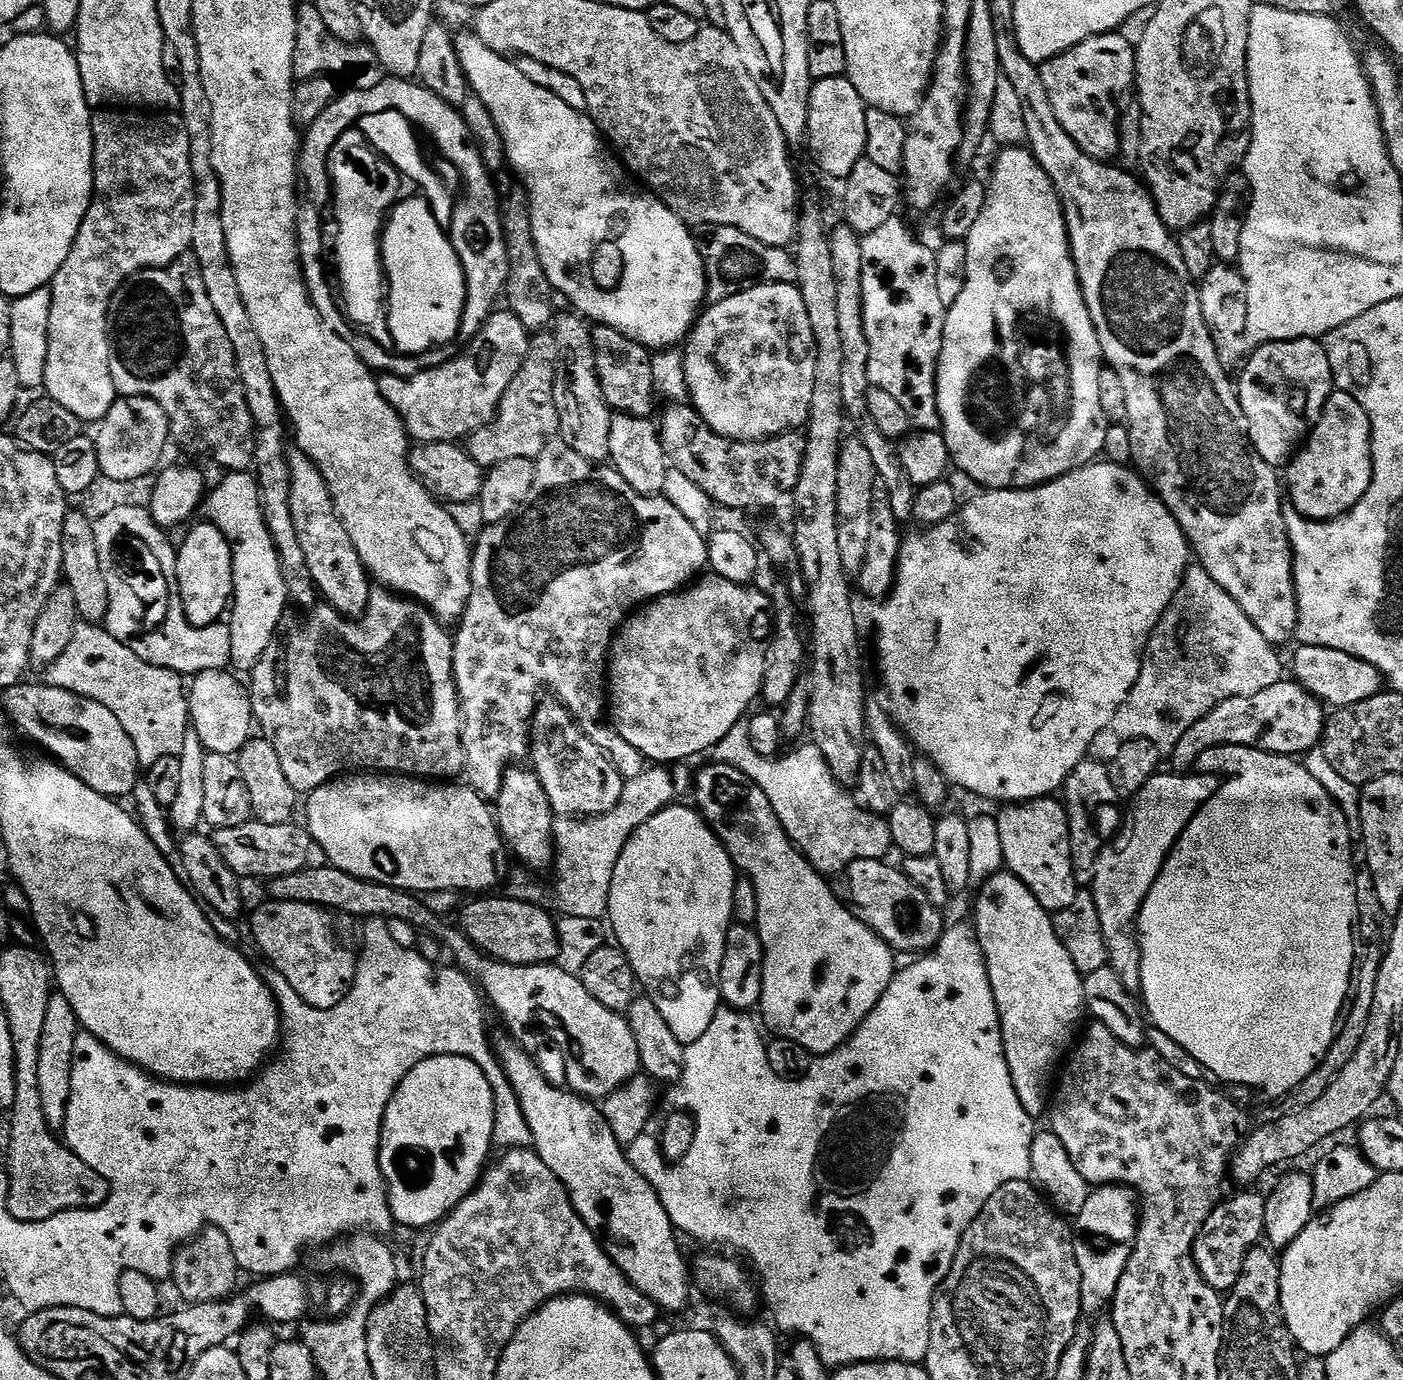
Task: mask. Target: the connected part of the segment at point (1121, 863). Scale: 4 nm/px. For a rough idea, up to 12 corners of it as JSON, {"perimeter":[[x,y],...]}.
{"perimeter":[[1157,774],[1090,885],[1109,965],[1141,995],[1140,911],[1221,777]]}

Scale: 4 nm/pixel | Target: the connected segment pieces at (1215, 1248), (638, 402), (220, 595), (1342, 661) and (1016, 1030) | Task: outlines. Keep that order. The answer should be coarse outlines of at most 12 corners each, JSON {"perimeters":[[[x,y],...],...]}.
{"perimeters":[[[1265,1197],[1221,1199],[1194,1242],[1194,1262],[1227,1294],[1264,1236]],[[592,328],[598,382],[613,413],[657,411],[653,353]],[[207,522],[178,544],[186,618],[225,619],[234,595],[230,542]],[[1300,644],[1292,672],[1329,709],[1385,687],[1376,668],[1340,650]],[[1007,870],[974,927],[1018,1102],[1049,1111],[1086,1016],[1052,916]]]}

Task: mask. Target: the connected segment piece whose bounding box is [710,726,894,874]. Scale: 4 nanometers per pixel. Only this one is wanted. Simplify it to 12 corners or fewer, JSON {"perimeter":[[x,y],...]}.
{"perimeter":[[747,727],[710,749],[770,798],[817,872],[894,848],[811,742],[760,756]]}

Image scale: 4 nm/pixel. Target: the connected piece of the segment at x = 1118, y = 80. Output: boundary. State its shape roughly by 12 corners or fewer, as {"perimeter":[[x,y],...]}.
{"perimeter":[[1091,36],[1039,65],[1054,118],[1090,158],[1119,154],[1132,40]]}

